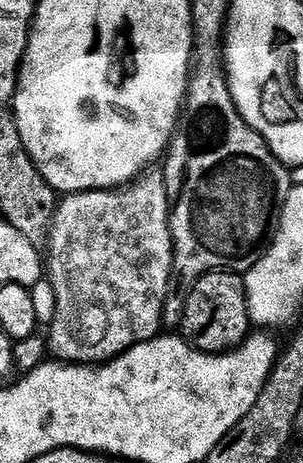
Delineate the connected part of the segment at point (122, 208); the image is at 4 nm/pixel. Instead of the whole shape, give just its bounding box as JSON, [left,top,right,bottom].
[47,176,175,365]

